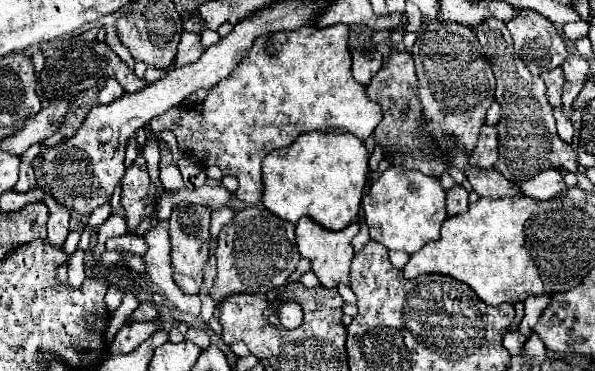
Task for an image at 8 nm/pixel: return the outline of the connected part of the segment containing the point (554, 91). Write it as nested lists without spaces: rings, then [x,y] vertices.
[[[562,67],[552,69],[550,73],[542,75],[542,79],[546,83],[546,95],[548,95],[550,105],[558,107],[560,105],[560,97],[562,97],[562,85],[566,83],[566,79],[562,77]]]

